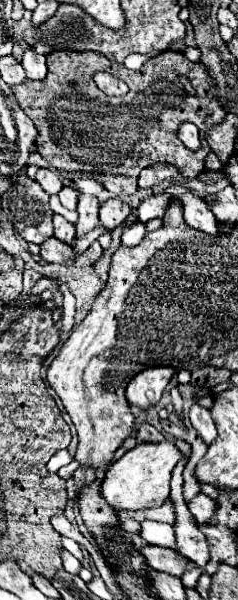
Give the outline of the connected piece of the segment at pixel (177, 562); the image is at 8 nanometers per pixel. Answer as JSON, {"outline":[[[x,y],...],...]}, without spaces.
{"outline":[[[147,545],[138,551],[145,557],[147,563],[160,572],[181,577],[181,570],[184,570],[188,559],[175,550],[156,545]]]}

